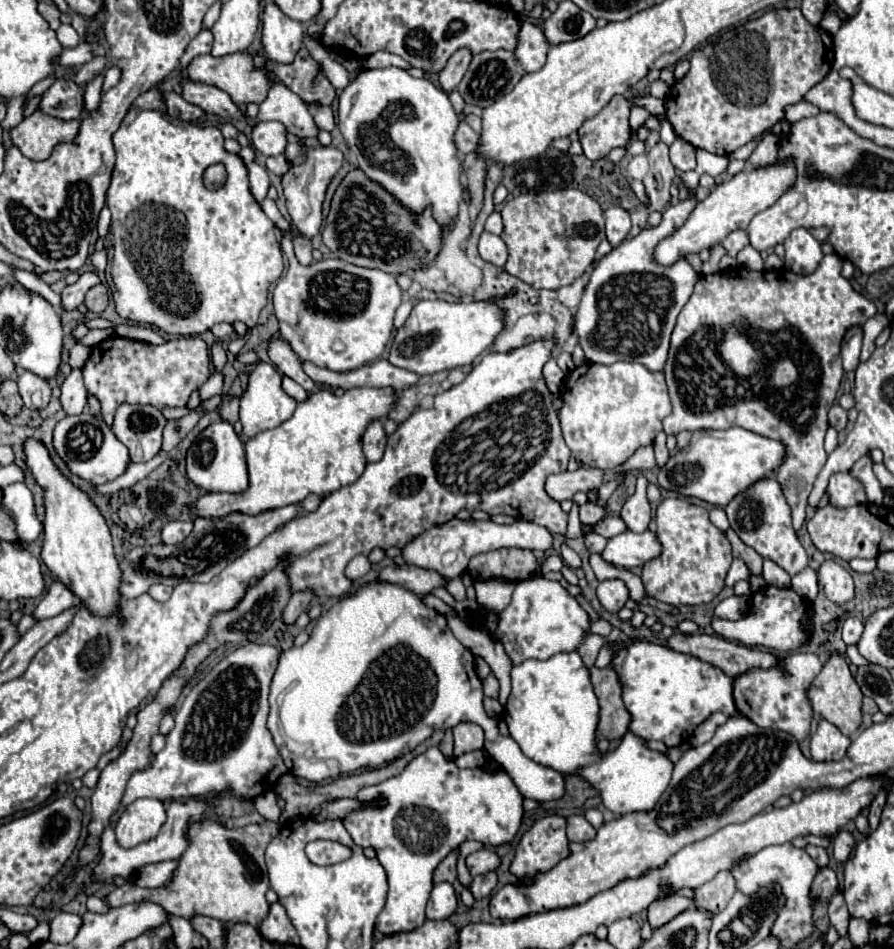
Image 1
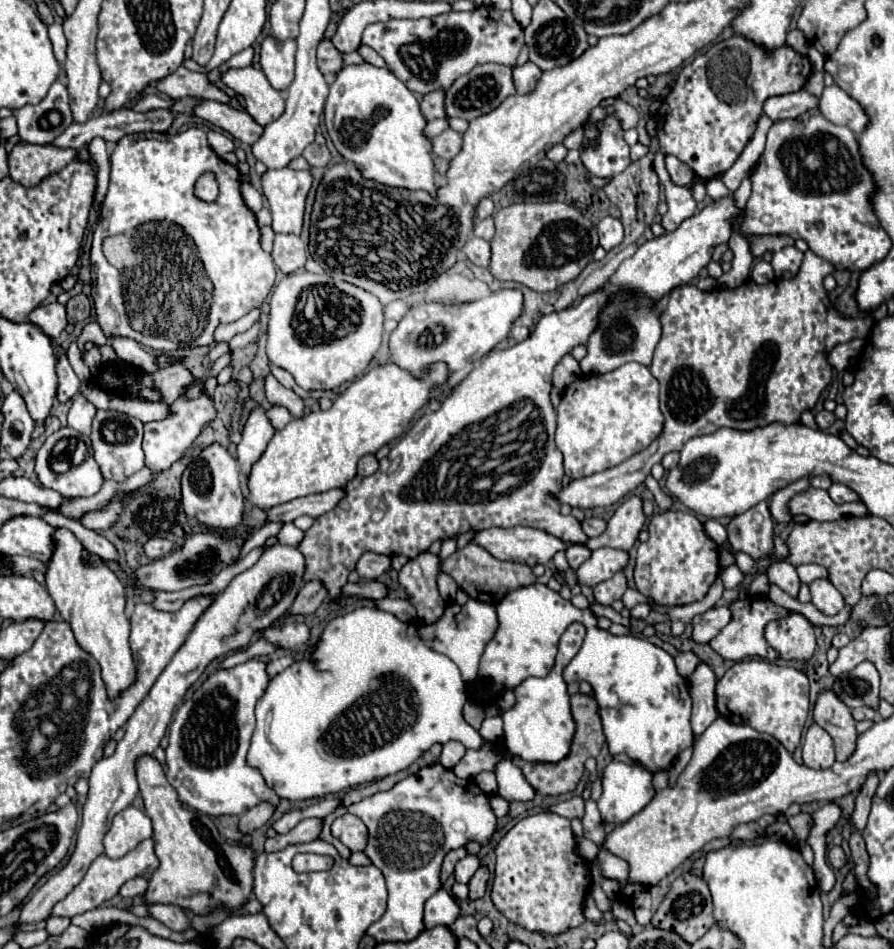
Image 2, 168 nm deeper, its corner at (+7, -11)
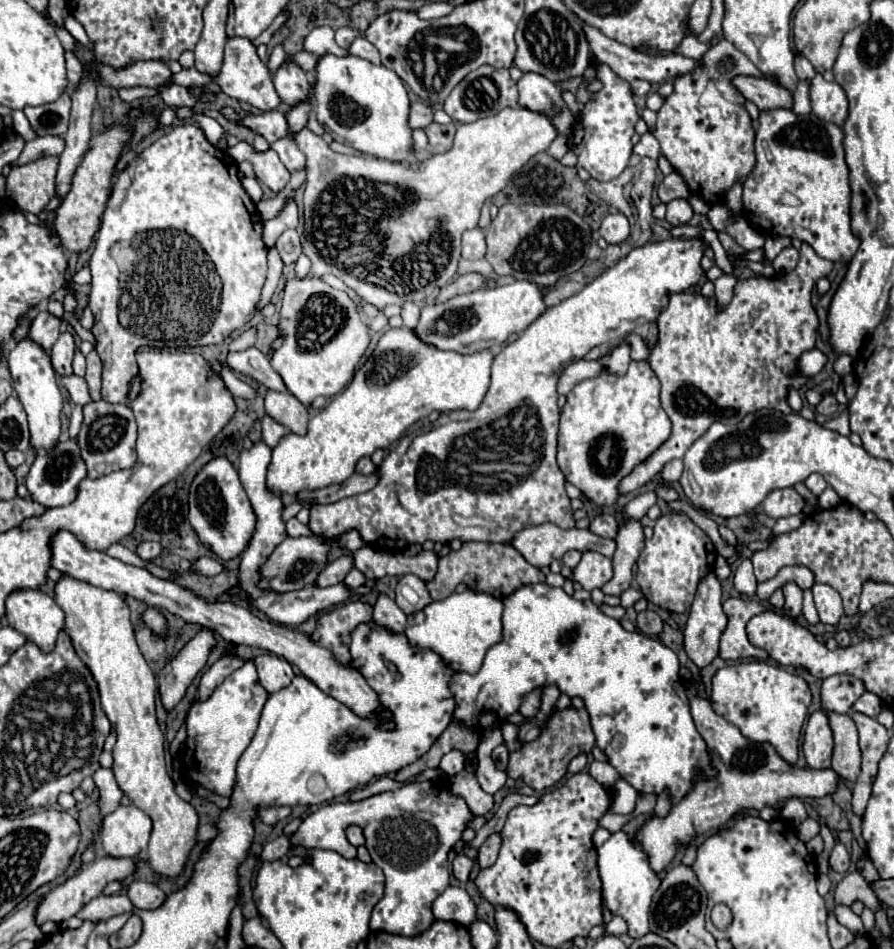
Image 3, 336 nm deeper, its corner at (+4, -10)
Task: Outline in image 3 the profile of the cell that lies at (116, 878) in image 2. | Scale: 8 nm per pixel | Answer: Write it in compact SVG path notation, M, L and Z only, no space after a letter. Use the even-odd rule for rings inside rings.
M98 857L96 861L92 861L90 865L86 865L80 875L74 875L70 879L66 879L64 883L60 883L58 887L54 887L52 891L48 891L44 895L44 899L38 903L34 919L36 925L44 925L46 921L54 921L54 923L62 923L64 919L70 919L72 915L76 915L86 903L90 903L94 897L102 895L102 889L106 883L110 881L120 881L124 877L128 877L130 873L134 873L134 859L116 859L116 857Z

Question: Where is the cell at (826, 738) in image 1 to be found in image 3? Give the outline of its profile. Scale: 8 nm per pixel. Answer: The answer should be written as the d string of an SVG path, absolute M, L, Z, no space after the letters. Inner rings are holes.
M814 711L806 723L802 751L810 769L830 769L832 759L832 731L828 725L828 715L824 711Z

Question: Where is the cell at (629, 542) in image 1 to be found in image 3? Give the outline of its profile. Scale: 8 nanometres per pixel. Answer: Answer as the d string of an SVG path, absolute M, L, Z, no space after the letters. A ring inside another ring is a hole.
M594 551L582 553L580 563L572 571L574 581L578 581L586 591L602 587L612 579L612 559L598 555Z

